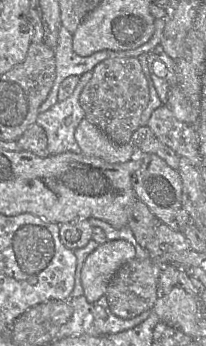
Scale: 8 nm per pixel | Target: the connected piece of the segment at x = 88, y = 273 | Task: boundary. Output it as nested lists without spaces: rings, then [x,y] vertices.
[[[108,240],[86,258],[80,274],[84,296],[89,303],[106,296],[107,287],[115,273],[135,259],[135,248],[126,240]]]

